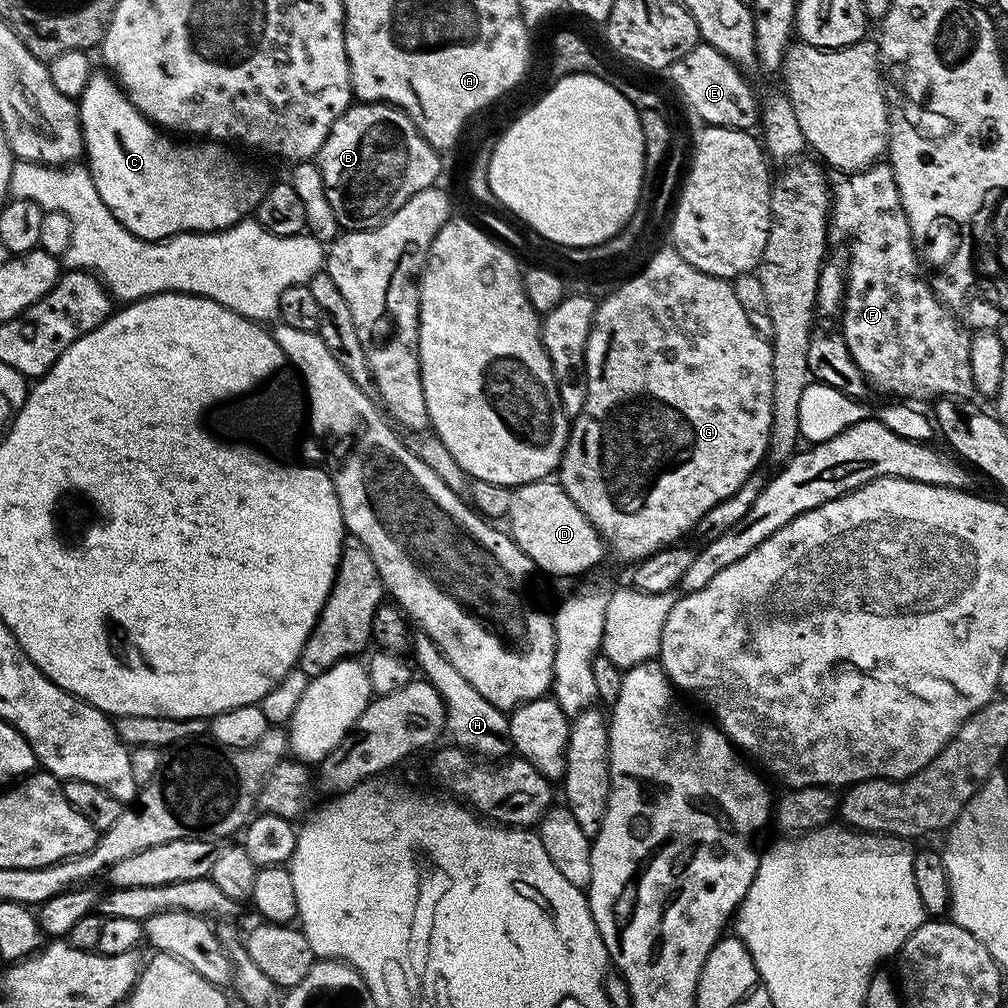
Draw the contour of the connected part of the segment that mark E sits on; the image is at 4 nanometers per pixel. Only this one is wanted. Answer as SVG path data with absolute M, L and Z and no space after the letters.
M703 42L696 44L682 58L678 58L666 69L688 108L713 128L743 128L752 130L758 124L758 92L748 85L743 71L732 60L727 60L718 50Z

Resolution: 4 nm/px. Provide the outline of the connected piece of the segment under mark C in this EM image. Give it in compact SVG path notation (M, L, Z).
M93 71L92 77L88 80L86 90L82 90L78 107L80 110L80 129L82 130L82 138L84 139L86 167L90 175L92 175L94 186L102 198L102 202L106 202L106 206L114 214L114 218L118 218L118 222L122 222L122 226L126 226L126 230L130 230L132 235L138 237L138 239L162 241L167 240L170 236L178 236L181 232L221 232L230 226L234 226L239 220L249 219L250 214L255 213L258 202L260 201L262 184L259 184L259 182L224 149L227 147L225 147L223 143L188 142L192 144L175 144L175 142L172 141L175 139L173 139L171 135L165 134L157 125L153 124L151 120L147 120L144 115L128 101L128 95L125 94L123 88L116 83L115 79L113 79L107 71Z

